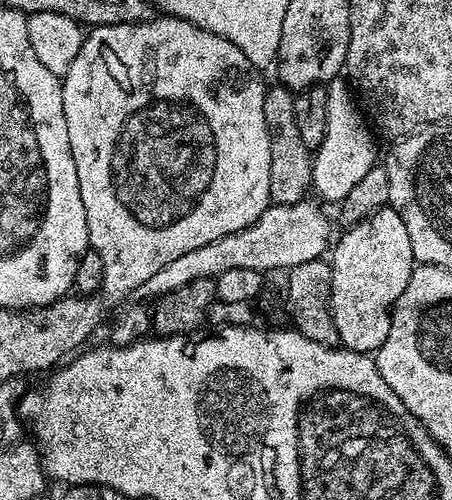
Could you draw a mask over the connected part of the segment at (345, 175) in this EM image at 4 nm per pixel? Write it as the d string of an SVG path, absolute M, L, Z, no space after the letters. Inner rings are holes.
M337 76L327 83L327 88L326 136L312 156L312 190L320 193L326 201L339 204L346 192L350 192L350 188L354 188L354 184L358 184L358 180L362 180L362 176L377 165L378 158L376 142L372 139L373 131L358 109L353 87L343 77Z

